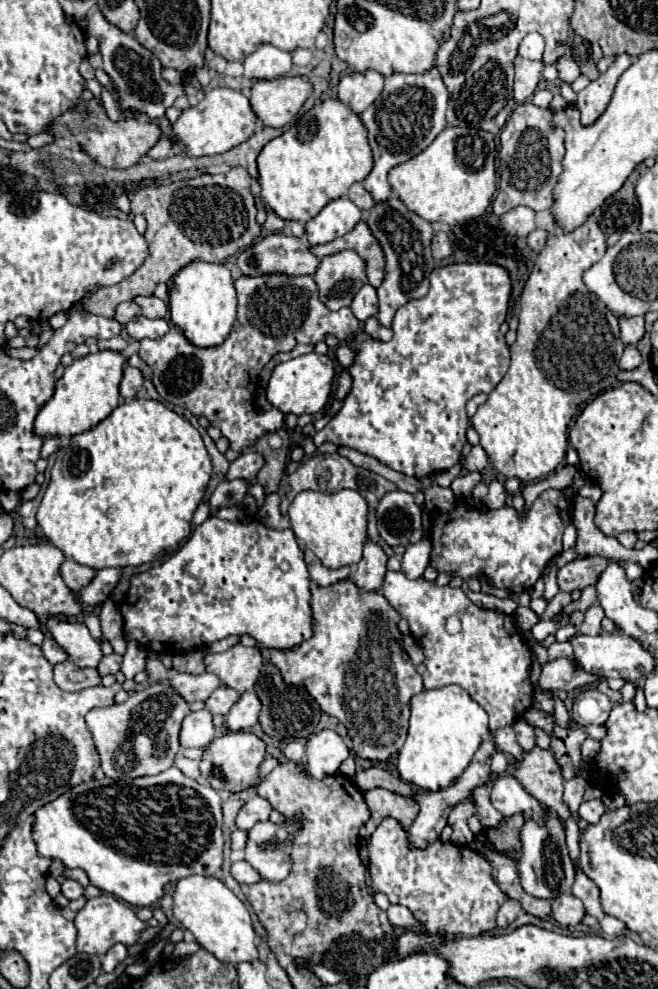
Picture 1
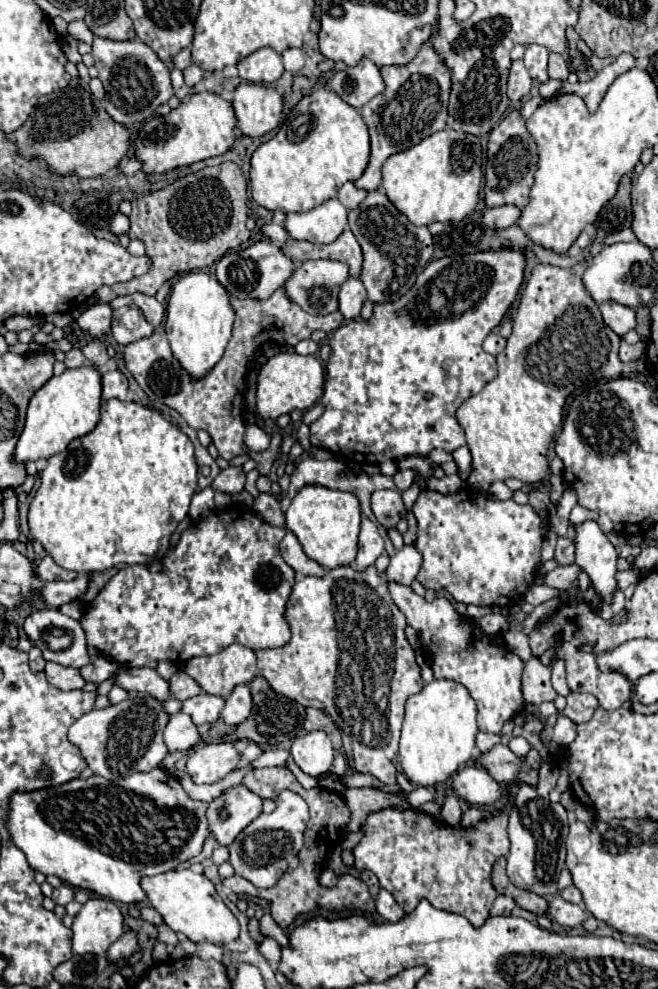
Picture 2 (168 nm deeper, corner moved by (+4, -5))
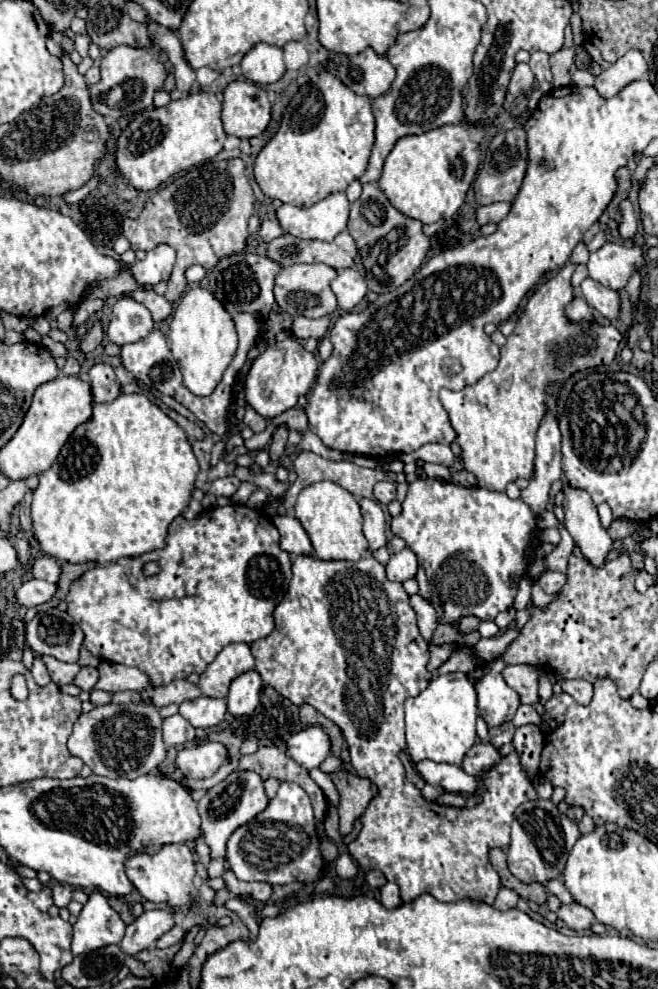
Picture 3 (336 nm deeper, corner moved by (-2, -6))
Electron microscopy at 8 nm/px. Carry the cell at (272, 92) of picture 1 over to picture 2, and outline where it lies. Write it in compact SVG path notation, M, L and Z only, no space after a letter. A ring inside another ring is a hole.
M241 83L233 91L231 105L237 129L249 137L261 137L277 127L283 109L283 95L267 85Z

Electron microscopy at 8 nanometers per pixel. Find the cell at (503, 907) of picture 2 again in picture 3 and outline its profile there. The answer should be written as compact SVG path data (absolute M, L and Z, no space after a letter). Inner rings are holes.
M501 888L493 906L495 906L497 910L511 910L511 908L517 906L517 902L519 902L519 894L515 894L515 892L509 890L509 888Z

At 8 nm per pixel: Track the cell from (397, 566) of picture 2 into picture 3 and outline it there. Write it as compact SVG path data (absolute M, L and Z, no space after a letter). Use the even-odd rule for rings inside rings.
M405 548L401 552L391 554L391 560L387 562L385 568L387 568L387 578L389 580L393 580L393 582L405 582L409 578L415 578L419 562L417 562L415 552Z

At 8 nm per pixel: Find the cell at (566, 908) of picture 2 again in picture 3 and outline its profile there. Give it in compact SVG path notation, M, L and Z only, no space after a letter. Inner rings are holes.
M573 902L573 904L561 904L561 908L557 910L559 920L563 920L569 928L573 928L575 932L587 930L591 928L591 924L595 922L595 916L589 908Z

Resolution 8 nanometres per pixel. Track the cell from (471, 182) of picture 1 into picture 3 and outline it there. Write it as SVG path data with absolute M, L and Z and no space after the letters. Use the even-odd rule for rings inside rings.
M447 124L423 136L405 136L399 140L385 160L379 186L399 212L423 224L433 224L441 218L451 218L461 208L477 176L479 162L481 148L471 140L469 130Z

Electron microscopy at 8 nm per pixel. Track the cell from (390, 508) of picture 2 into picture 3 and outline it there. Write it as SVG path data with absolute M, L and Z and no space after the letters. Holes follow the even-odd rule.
M379 482L375 486L375 498L381 502L381 504L389 504L395 500L395 484L391 482Z

